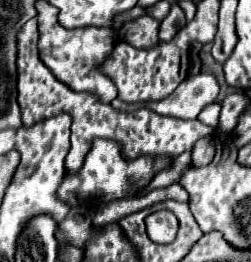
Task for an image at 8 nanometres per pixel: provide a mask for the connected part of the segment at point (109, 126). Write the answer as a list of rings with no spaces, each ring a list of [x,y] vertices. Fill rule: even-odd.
[[[30,19],[18,33],[18,103],[22,111],[22,123],[34,125],[46,117],[56,113],[70,113],[72,115],[72,147],[66,159],[68,171],[78,171],[86,153],[90,151],[90,141],[94,137],[102,139],[116,139],[122,143],[126,157],[134,159],[146,153],[156,155],[180,155],[194,147],[200,137],[210,135],[214,129],[200,123],[200,121],[182,121],[174,117],[158,115],[150,109],[136,109],[136,111],[116,111],[112,105],[100,103],[96,95],[90,93],[76,93],[70,91],[64,83],[52,77],[50,69],[38,57],[38,29],[36,19]]]

